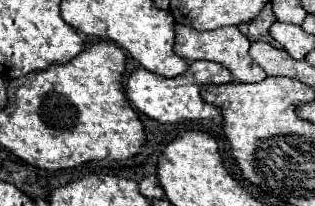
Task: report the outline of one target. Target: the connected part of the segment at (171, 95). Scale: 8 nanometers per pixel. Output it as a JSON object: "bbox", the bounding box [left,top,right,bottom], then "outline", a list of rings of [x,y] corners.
{"bbox":[126,60,232,124],"outline":[[[194,60],[188,64],[188,70],[184,74],[178,74],[174,78],[156,76],[154,72],[146,68],[136,68],[128,76],[126,82],[126,96],[132,102],[134,108],[138,108],[148,118],[160,122],[160,124],[174,124],[182,120],[204,120],[204,118],[220,118],[220,110],[214,104],[204,102],[200,96],[202,84],[228,84],[232,80],[232,74],[218,62],[210,60]]]}

